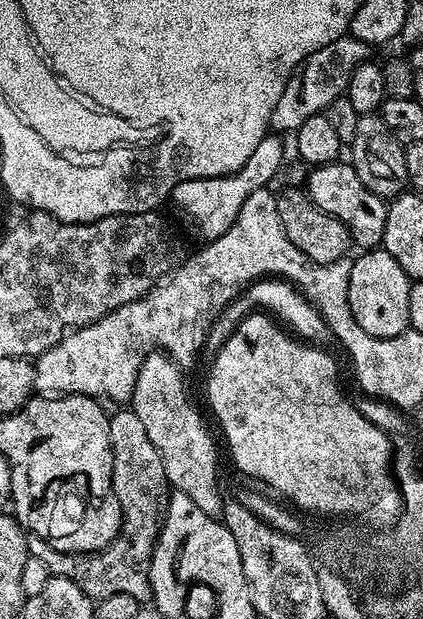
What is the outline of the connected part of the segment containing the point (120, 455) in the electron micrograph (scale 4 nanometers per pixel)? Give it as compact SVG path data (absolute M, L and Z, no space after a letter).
M123 407L120 413L112 412L109 417L109 443L111 444L111 482L117 495L119 505L123 508L123 525L119 534L113 538L106 549L94 554L66 553L53 547L41 535L36 533L27 537L27 552L44 563L52 577L64 577L72 580L92 599L108 597L109 595L133 595L140 603L152 600L151 596L151 556L155 550L155 542L159 539L159 530L165 516L165 506L169 500L169 484L167 482L165 463L158 448L150 442L149 434L144 424L130 408Z

